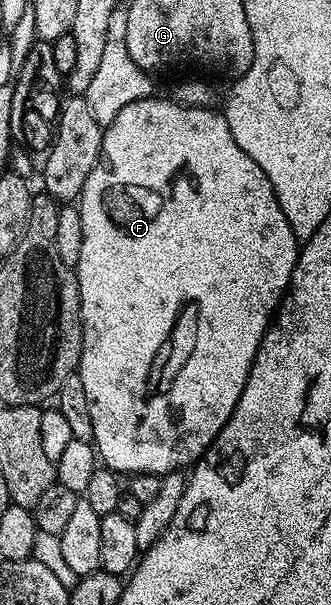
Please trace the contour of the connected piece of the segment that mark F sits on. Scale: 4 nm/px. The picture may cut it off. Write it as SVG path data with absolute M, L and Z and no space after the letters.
M149 97L126 105L126 109L122 109L122 113L118 113L118 117L114 117L110 126L103 128L104 140L100 150L100 160L94 165L90 177L86 177L86 185L78 200L80 216L82 217L82 237L84 238L82 257L78 257L78 265L74 268L80 290L80 324L84 330L78 374L82 381L82 389L86 389L86 405L90 405L90 425L94 425L92 443L96 448L99 462L124 477L138 474L163 477L172 471L184 471L191 468L199 459L203 459L206 449L218 437L218 433L226 425L226 421L230 421L230 413L234 413L234 405L238 405L238 401L242 397L242 389L246 385L246 377L250 373L252 362L258 353L258 345L273 322L284 298L284 293L292 280L292 270L296 264L296 258L300 256L300 247L298 240L294 237L294 229L290 229L290 221L286 221L286 213L282 213L282 205L278 205L278 197L270 185L270 177L266 177L266 173L262 173L262 169L258 169L257 163L250 157L246 157L246 153L242 153L242 149L238 149L238 141L234 141L234 133L230 133L230 125L226 125L223 114L219 110L212 110L211 106L190 107L186 103L177 103L172 97L168 97L168 99Z

